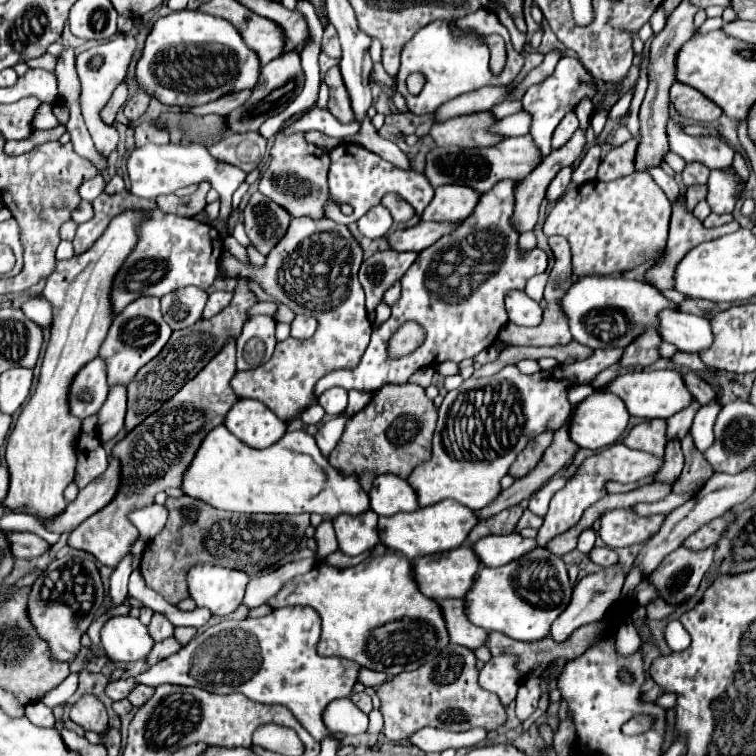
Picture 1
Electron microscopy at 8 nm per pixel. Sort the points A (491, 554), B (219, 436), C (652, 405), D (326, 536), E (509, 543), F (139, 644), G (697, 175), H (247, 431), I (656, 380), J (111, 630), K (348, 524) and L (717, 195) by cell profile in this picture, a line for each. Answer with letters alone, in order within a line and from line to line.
A E
B
C I
D
F J
G
H
K
L

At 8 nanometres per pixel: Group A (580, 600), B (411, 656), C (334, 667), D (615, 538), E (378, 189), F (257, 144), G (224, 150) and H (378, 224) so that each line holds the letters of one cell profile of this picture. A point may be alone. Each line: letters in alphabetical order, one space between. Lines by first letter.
A
B
C
D
E
F G
H

